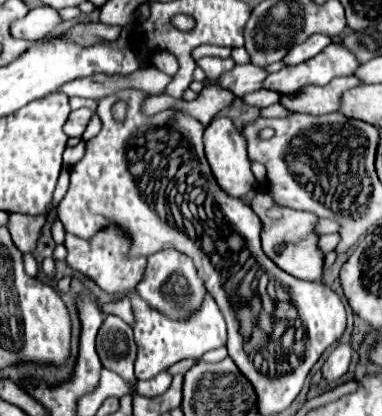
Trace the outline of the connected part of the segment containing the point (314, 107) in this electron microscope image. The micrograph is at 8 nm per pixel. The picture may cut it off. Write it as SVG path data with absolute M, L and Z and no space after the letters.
M350 75L350 77L336 77L324 87L316 85L306 85L300 89L300 93L294 93L292 97L280 95L280 105L286 107L288 111L296 113L308 113L308 115L324 115L338 111L340 107L340 97L346 89L352 89L360 85L360 81Z

